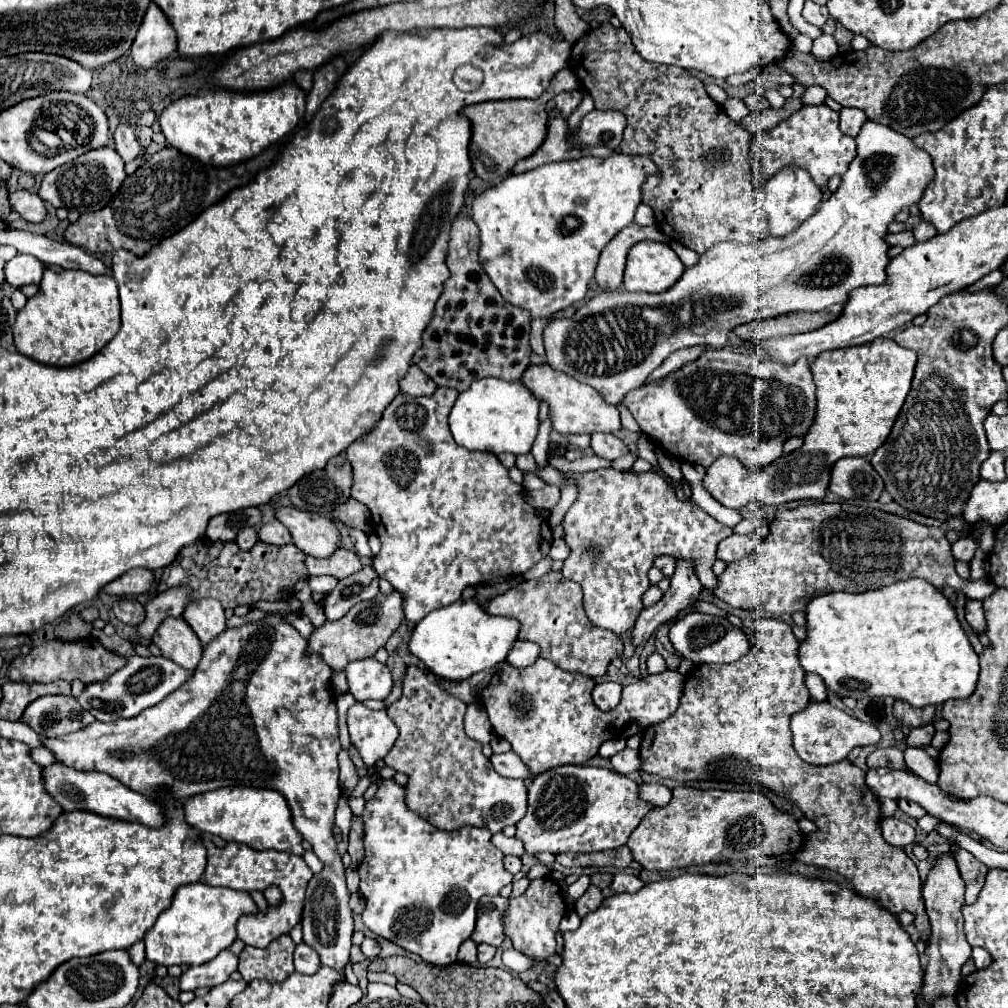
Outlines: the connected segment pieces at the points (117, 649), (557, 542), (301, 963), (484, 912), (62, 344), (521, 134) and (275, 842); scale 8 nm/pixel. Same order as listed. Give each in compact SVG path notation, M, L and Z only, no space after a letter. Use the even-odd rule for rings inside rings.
M94 631L96 639L106 647L112 649L114 653L120 653L126 659L126 665L120 667L116 673L112 673L112 677L108 677L106 681L98 681L92 685L86 685L82 689L82 693L76 697L76 701L88 709L98 721L116 721L122 717L136 717L140 711L160 703L164 697L168 697L174 689L178 689L180 685L184 685L194 671L182 669L180 665L176 665L174 661L166 659L166 657L140 657L130 641L120 639L118 635L108 637L104 635L104 631Z
M554 539L554 543L552 543L552 549L550 549L550 553L548 553L554 561L556 559L560 559L560 561L564 561L564 559L568 559L568 555L570 555L570 547L566 545L566 541L564 539Z
M300 943L294 951L294 967L304 975L312 975L320 969L320 957L312 947L308 947L306 943Z
M496 895L496 897L482 897L478 901L478 919L476 929L472 933L474 943L490 943L494 947L500 947L504 941L504 929L502 929L502 913L506 911L508 899Z
M44 265L40 291L18 311L13 327L16 351L52 367L70 367L96 355L120 329L118 285L110 275L52 271Z
M560 69L556 77L552 77L548 89L542 93L540 99L512 99L512 101L486 101L486 103L476 103L470 107L464 107L460 115L464 115L470 125L472 125L472 139L470 139L470 161L472 169L478 177L484 181L500 181L504 179L516 161L532 155L544 141L546 137L546 103L550 97L562 93L564 89L576 89L578 77L570 69Z
M224 787L208 793L192 795L182 803L184 819L190 827L200 833L220 835L224 841L246 843L254 849L276 849L302 855L302 835L294 829L290 807L280 793L272 789L250 789L250 787Z

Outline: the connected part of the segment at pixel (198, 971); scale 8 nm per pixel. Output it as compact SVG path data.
M228 949L220 951L216 959L204 963L204 965L192 965L188 967L180 977L180 989L182 991L194 991L198 987L216 987L224 983L238 967L238 957L232 955Z

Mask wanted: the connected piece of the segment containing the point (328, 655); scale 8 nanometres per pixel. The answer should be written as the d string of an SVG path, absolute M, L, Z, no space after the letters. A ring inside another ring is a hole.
M394 591L390 595L378 593L374 599L362 601L358 605L354 605L342 619L338 619L338 621L324 621L324 625L316 627L314 633L308 639L306 653L308 655L312 655L312 653L320 655L328 663L328 667L338 673L350 661L372 657L378 651L378 647L386 645L388 637L394 633L394 629L398 629L398 625L402 621L404 621L402 595L398 591Z

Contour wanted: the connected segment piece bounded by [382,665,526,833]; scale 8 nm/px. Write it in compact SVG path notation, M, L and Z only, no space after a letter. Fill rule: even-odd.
M408 665L402 697L386 711L400 729L400 737L382 761L408 777L404 785L408 809L442 831L456 831L468 825L498 833L524 817L524 781L500 777L492 769L490 759L482 755L482 745L464 733L466 705L458 697L450 697L446 689L440 689L440 683L424 673L420 665Z

